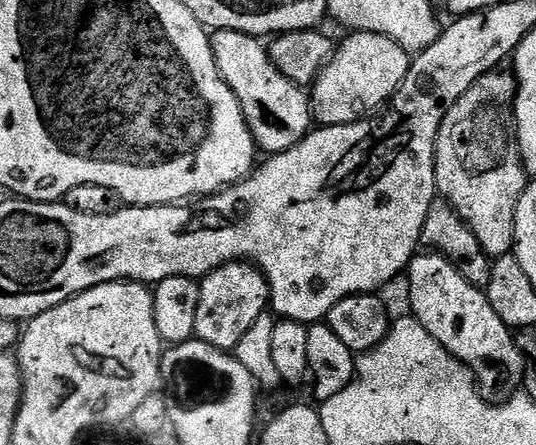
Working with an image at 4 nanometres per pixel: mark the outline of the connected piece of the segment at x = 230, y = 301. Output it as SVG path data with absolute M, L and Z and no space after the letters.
M248 262L224 264L206 276L200 277L199 310L195 313L196 339L219 350L232 353L243 342L243 334L255 326L259 317L269 308L269 283L256 266Z

